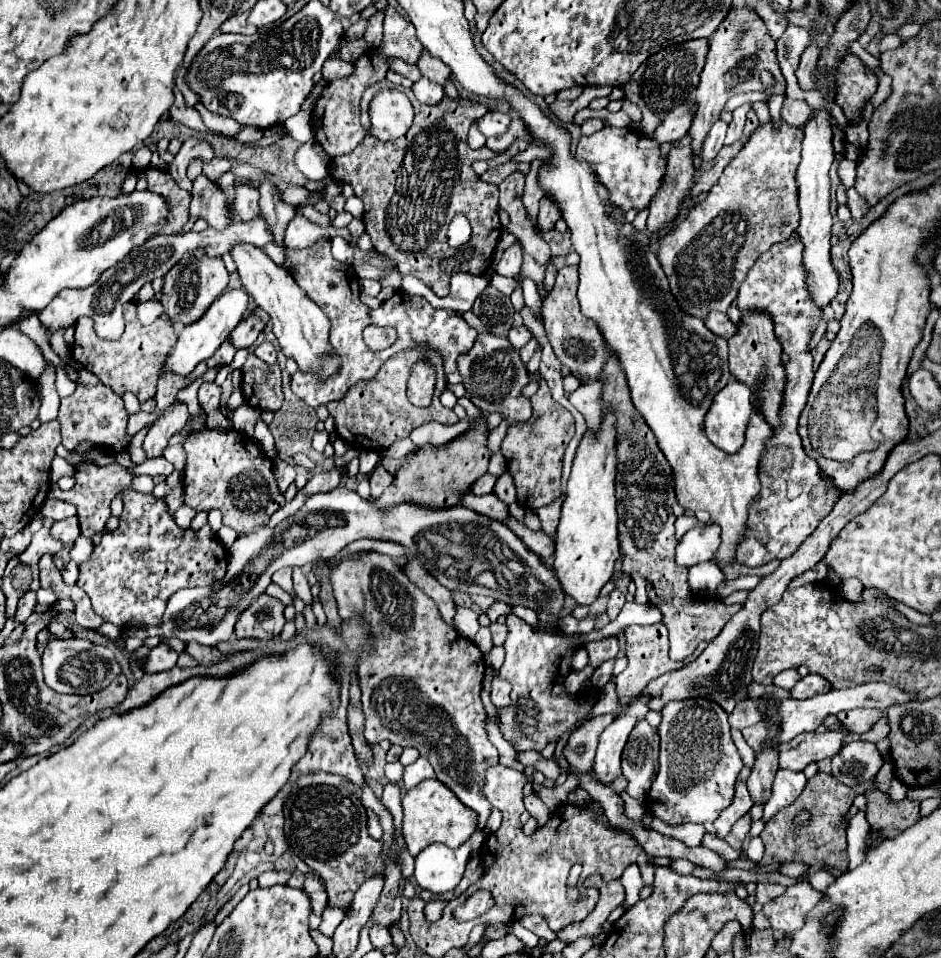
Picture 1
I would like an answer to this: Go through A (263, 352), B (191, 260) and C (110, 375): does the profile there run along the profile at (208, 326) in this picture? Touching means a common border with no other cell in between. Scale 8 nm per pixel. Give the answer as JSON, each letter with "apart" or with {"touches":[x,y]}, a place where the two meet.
{"A":"apart","B":{"touches":[205,312]},"C":{"touches":[166,353]}}

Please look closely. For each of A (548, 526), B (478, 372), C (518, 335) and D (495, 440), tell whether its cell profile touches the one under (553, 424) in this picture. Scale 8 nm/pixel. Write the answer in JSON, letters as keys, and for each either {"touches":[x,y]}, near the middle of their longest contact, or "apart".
{"A":{"touches":[548,503]},"B":{"touches":[530,415]},"C":"apart","D":{"touches":[503,438]}}

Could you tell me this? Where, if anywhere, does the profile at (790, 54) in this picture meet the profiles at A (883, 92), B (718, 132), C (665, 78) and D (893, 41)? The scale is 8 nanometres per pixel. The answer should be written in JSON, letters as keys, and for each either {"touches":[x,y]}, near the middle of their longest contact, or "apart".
{"A":"apart","B":"apart","C":"apart","D":"apart"}

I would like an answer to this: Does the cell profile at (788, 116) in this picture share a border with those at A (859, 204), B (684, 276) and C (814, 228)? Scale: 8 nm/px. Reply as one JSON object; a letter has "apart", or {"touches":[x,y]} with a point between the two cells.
{"A":"apart","B":{"touches":[791,125]},"C":{"touches":[808,120]}}

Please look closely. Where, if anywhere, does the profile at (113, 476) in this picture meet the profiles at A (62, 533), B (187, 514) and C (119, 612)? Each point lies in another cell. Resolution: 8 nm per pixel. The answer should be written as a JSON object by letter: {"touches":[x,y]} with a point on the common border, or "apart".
{"A":{"touches":[78,525]},"B":"apart","C":{"touches":[123,486]}}

